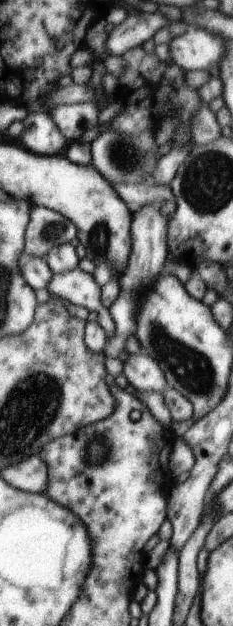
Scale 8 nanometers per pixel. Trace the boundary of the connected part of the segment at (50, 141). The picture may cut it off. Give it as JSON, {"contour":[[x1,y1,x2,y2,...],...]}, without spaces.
{"contour":[[50,112,31,113,25,119,23,141,29,151,49,156,64,154,70,144]]}

